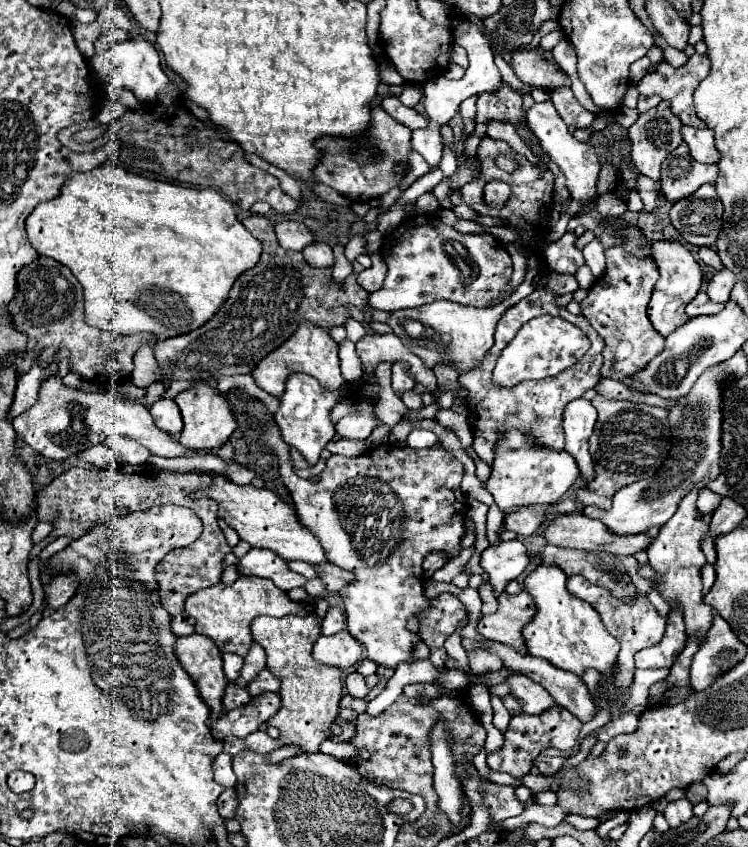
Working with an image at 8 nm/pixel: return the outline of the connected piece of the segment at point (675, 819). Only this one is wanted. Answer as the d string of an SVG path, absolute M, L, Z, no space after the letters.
M686 797L668 803L668 807L664 811L664 817L666 817L666 821L668 821L670 827L678 827L678 825L686 823L692 815L694 815L692 813L692 803Z

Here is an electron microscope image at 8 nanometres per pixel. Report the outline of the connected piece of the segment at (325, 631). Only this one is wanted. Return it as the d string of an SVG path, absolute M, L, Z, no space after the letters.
M330 607L324 621L322 621L322 635L334 635L346 629L346 617L340 607Z

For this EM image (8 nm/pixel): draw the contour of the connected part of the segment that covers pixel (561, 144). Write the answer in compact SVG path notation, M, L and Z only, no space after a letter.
M544 101L544 103L534 103L528 109L526 115L526 123L530 127L530 131L538 137L540 147L550 155L550 159L560 167L560 171L566 175L566 187L570 191L570 197L574 201L584 201L590 203L598 197L596 193L596 181L598 181L598 171L600 171L600 163L598 163L598 155L594 151L594 147L590 143L580 143L572 137L572 133L568 133L566 123L562 121L562 117L558 115L558 111L554 109L552 101Z

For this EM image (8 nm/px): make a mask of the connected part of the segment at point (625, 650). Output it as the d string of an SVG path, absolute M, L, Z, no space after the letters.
M574 575L568 579L568 591L590 603L598 613L600 617L604 619L604 625L606 629L620 641L622 649L620 649L620 655L618 655L618 669L616 669L616 681L612 685L612 691L610 695L618 695L620 691L624 691L632 679L634 679L634 653L644 649L644 647L650 647L654 643L658 643L664 635L664 627L666 627L666 619L656 611L656 607L650 603L650 599L642 593L638 593L638 599L634 599L632 603L622 603L622 599L616 599L606 587L598 587L598 585L592 585L590 581L586 581L582 575Z

